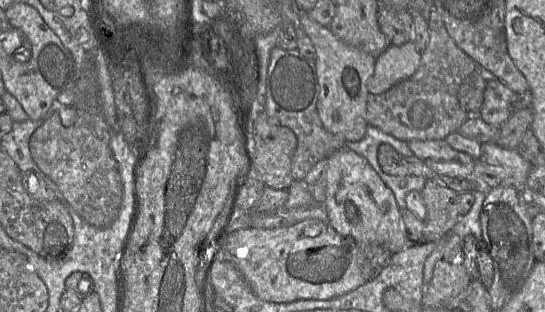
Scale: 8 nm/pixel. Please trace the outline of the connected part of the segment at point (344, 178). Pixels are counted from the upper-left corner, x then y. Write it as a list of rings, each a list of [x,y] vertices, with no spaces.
[[[346,144],[326,158],[326,199],[323,203],[329,224],[342,236],[352,238],[358,245],[377,243],[396,254],[408,245],[409,241],[401,218],[401,209],[390,188],[382,181],[369,162]]]

